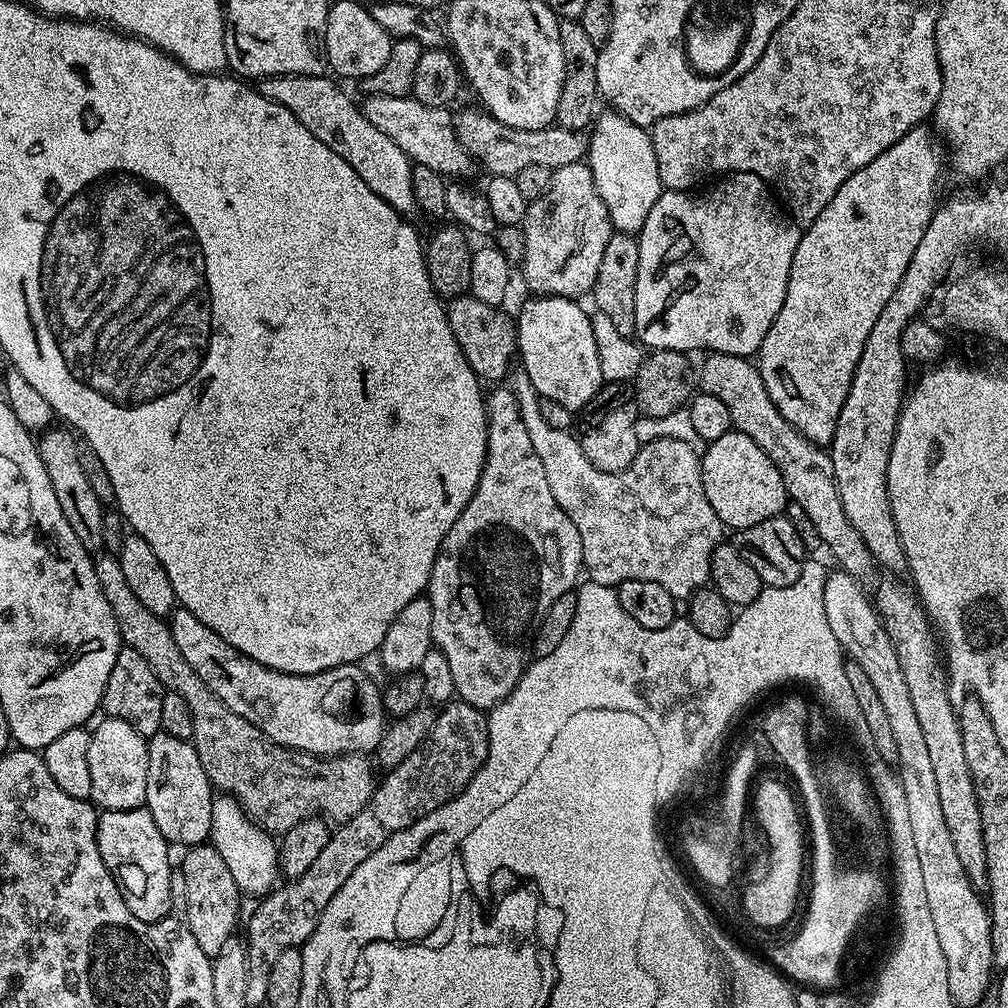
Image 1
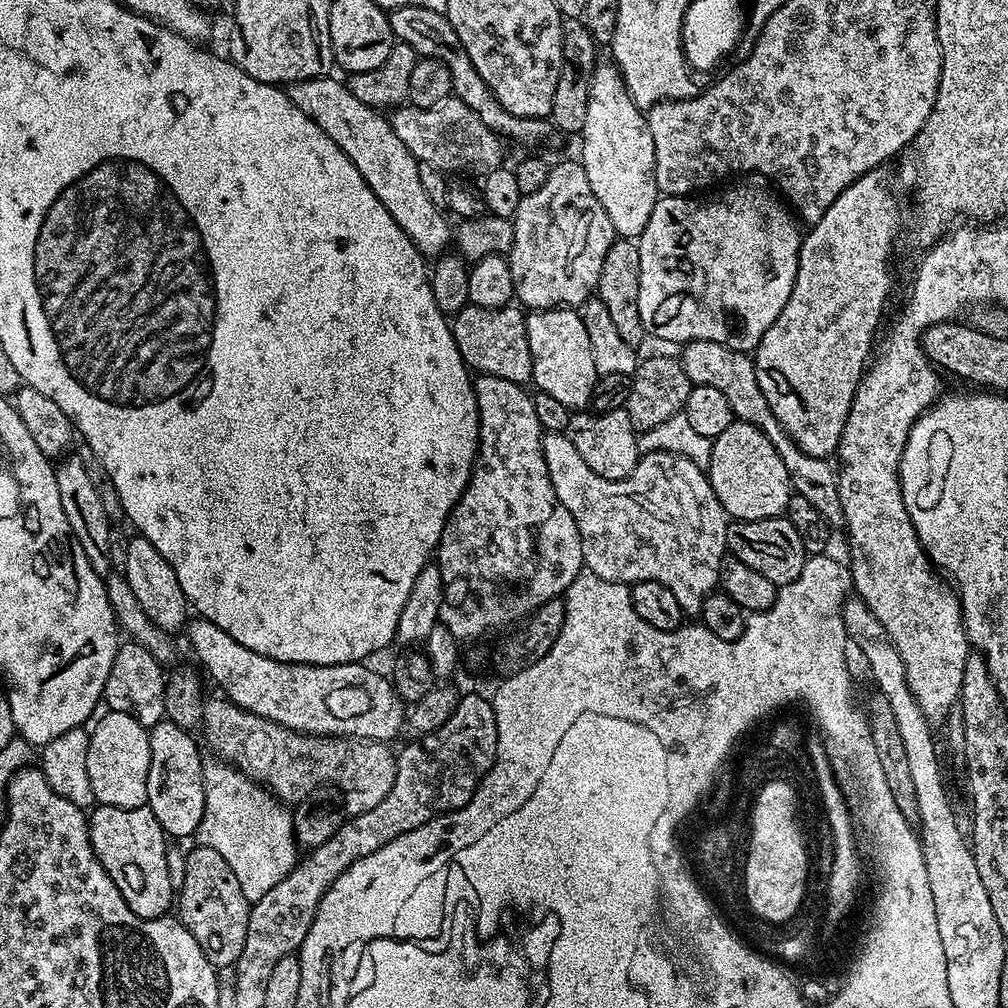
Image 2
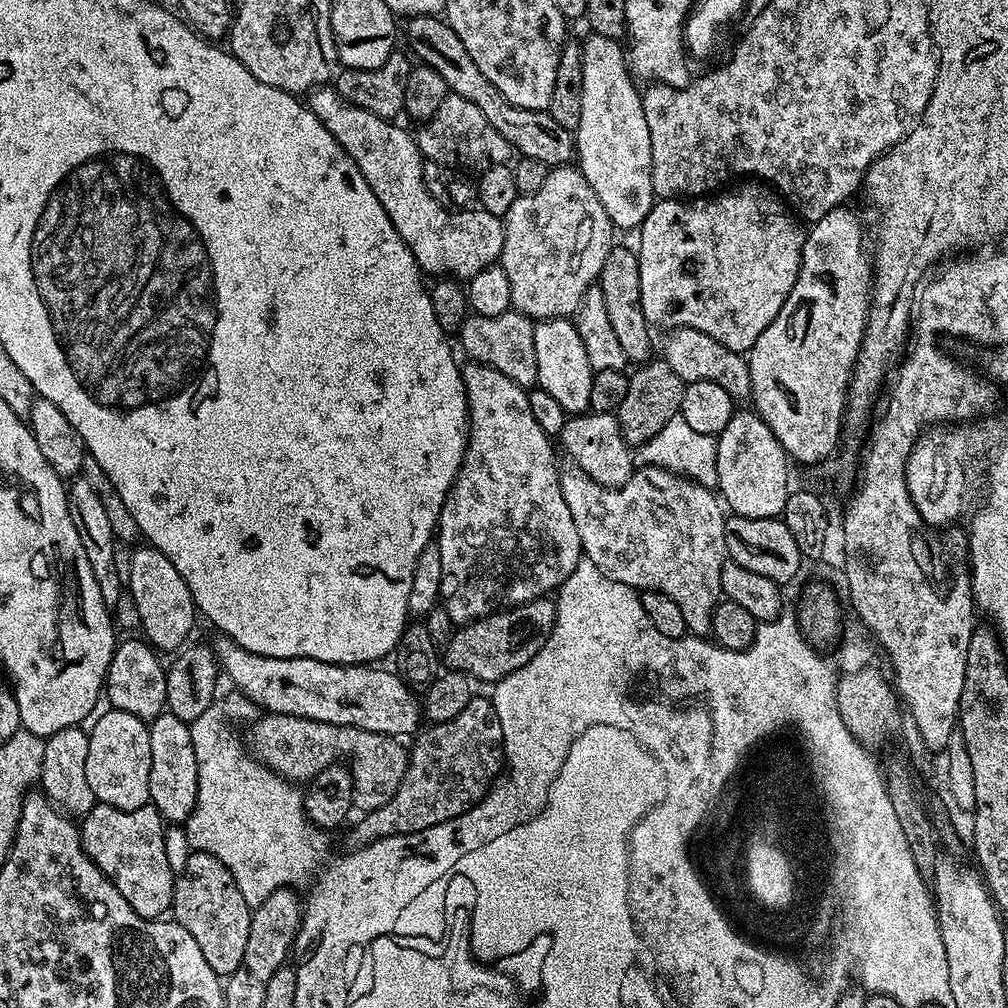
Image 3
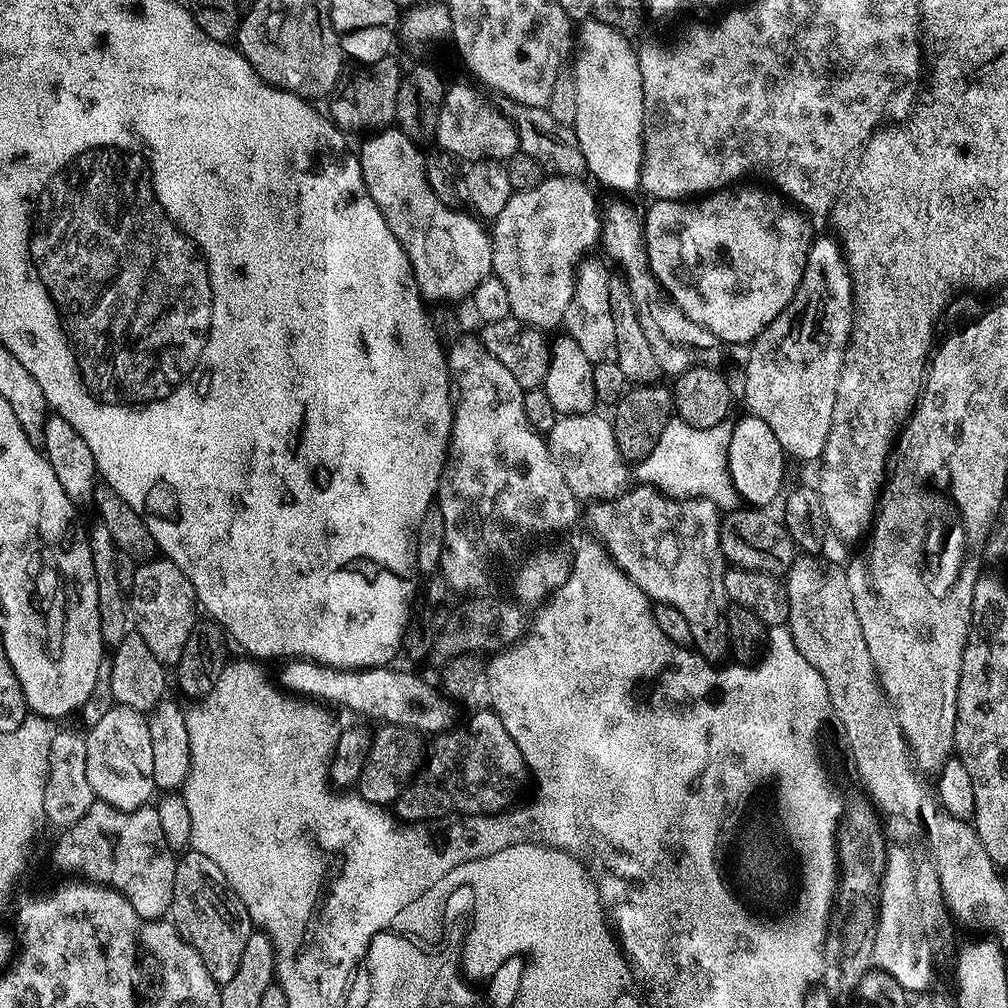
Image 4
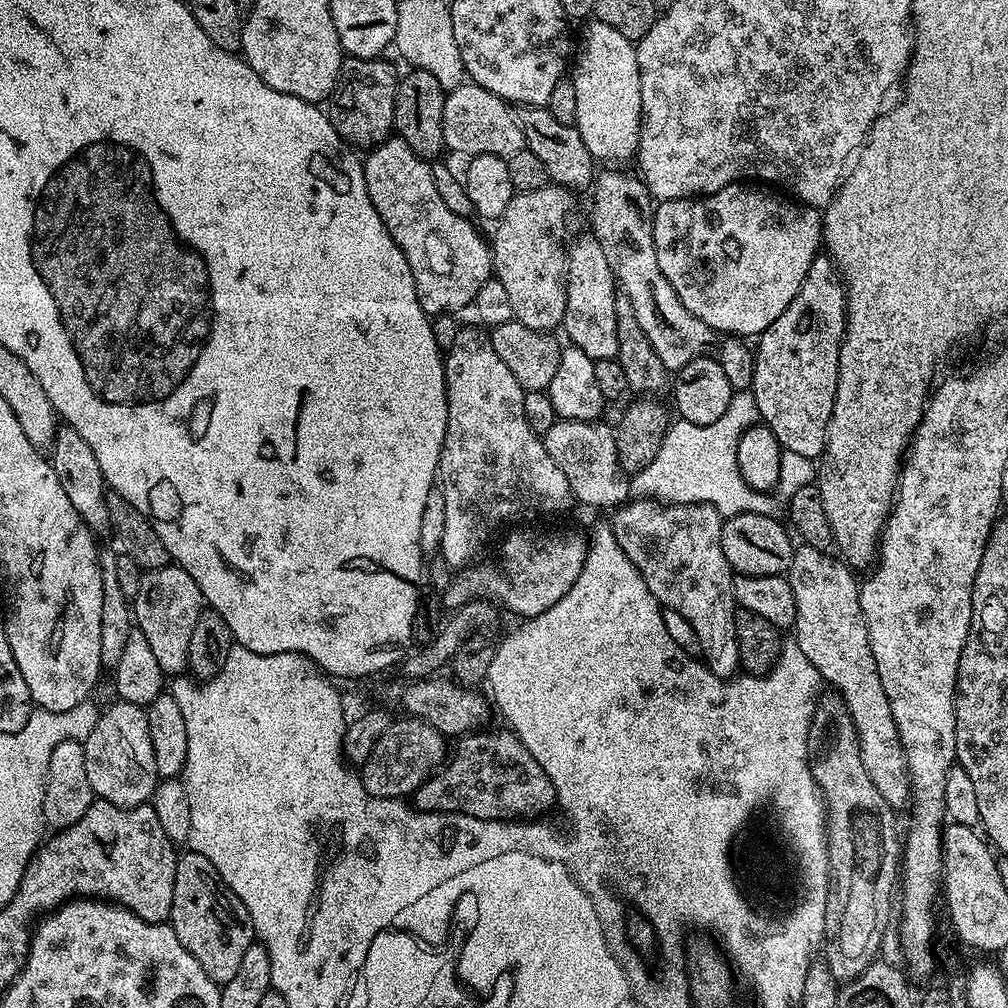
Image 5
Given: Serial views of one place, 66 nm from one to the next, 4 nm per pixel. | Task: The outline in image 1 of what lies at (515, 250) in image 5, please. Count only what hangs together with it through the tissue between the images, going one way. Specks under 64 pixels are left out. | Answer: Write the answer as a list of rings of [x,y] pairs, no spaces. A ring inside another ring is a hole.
[[[587,163],[555,169],[546,194],[529,203],[522,227],[524,258],[519,261],[518,268],[525,274],[530,293],[537,296],[587,297],[598,278],[598,266],[602,262],[606,242],[610,242],[614,231]]]

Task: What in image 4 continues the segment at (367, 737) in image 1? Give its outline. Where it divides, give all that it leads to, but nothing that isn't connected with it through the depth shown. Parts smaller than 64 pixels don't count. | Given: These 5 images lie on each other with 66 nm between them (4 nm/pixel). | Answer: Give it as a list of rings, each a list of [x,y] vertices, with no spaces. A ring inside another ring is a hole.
[[[303,658],[293,659],[287,664],[290,665],[283,670],[279,683],[289,693],[299,697],[311,698],[328,706],[337,704],[340,708],[357,712],[360,715],[358,717],[365,721],[380,720],[376,722],[383,722],[388,726],[417,728],[425,733],[432,732],[431,734],[444,734],[453,727],[452,719],[456,716],[456,708],[452,704],[455,703],[439,687],[431,688],[426,681],[416,680],[412,672],[395,672],[395,667],[392,666],[359,670],[328,668],[324,664]]]

